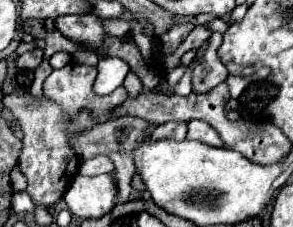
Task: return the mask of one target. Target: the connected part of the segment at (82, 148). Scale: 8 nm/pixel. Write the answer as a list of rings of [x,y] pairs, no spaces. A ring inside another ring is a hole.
[[[126,115],[126,117],[122,117],[122,119],[112,119],[112,121],[106,121],[106,123],[102,123],[102,125],[96,125],[96,127],[92,127],[92,129],[84,131],[78,139],[74,139],[72,145],[74,145],[74,151],[76,151],[82,159],[92,159],[92,157],[96,157],[96,155],[106,155],[106,157],[114,163],[114,167],[116,167],[114,175],[116,175],[116,181],[118,181],[118,201],[120,201],[120,203],[126,203],[126,201],[130,201],[130,193],[132,193],[130,181],[132,181],[134,173],[136,173],[134,163],[132,163],[132,159],[130,159],[130,153],[132,153],[134,145],[136,145],[140,139],[150,137],[156,127],[158,127],[156,123],[150,123],[150,121],[140,119],[140,117],[130,117],[130,115]]]

